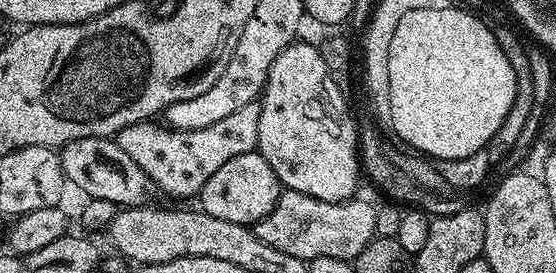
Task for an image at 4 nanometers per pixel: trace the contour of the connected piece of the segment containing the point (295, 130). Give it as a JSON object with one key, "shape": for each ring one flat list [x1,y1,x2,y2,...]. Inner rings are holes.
{"shape":[[295,41,290,43,280,53,280,57,276,57,276,61,272,61,272,69,266,78,266,86,262,88,260,96,260,129,258,130,258,146,256,148,258,154,264,156,268,161,268,165,272,165,272,169,276,173,279,183,283,188,291,191,299,191,300,193,308,193,308,197,316,197,320,201,332,201,333,203,345,203,346,200,355,198,356,192,360,186,360,160,358,157,358,128,356,126,355,116,352,114,349,106,345,107,343,100,340,98,339,88,333,79,326,73,324,65,324,57,321,50,317,46,314,47,310,43,302,43,303,41]]}

